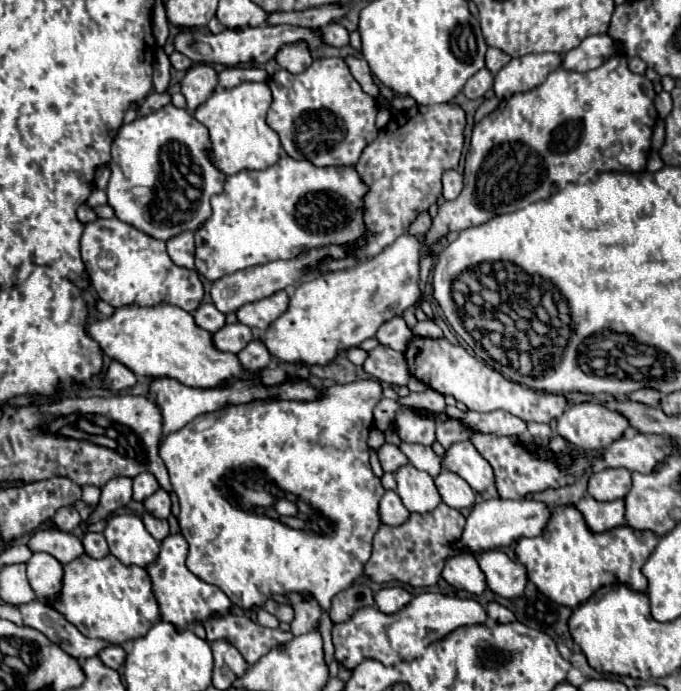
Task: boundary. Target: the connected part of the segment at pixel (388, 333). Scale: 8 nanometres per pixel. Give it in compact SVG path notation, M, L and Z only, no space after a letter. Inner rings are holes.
M393 317L391 321L387 321L387 323L383 323L379 327L379 331L375 333L375 337L377 337L377 341L381 345L405 353L409 341L413 339L413 331L405 325L405 321L401 317Z

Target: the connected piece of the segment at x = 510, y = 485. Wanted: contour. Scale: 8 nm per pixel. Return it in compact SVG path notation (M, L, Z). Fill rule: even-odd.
M473 433L473 445L479 449L479 453L491 463L495 471L495 485L501 499L523 499L527 493L537 493L549 487L561 487L575 481L575 475L583 473L583 469L593 461L589 455L583 455L581 451L573 451L575 461L567 471L561 471L551 455L549 449L529 451L525 445L517 443L513 437L497 437L487 433Z

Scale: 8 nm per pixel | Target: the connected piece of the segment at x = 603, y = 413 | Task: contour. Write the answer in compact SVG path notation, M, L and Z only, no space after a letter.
M597 401L571 405L571 409L557 419L557 433L583 451L611 445L611 441L617 441L627 427L629 421L621 413L607 409Z

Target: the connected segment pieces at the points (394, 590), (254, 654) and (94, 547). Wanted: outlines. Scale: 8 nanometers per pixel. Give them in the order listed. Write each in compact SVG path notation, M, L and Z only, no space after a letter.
M385 587L379 593L375 593L377 609L385 615L393 615L401 611L411 601L411 595L403 587Z
M227 615L227 617L213 617L203 623L207 631L207 641L219 641L225 639L231 643L243 659L253 665L263 655L267 655L275 645L283 645L291 641L293 633L285 633L281 629L269 629L255 623L249 615Z
M85 533L81 541L83 541L83 547L85 547L85 553L93 559L103 559L105 555L109 555L107 541L101 533Z

